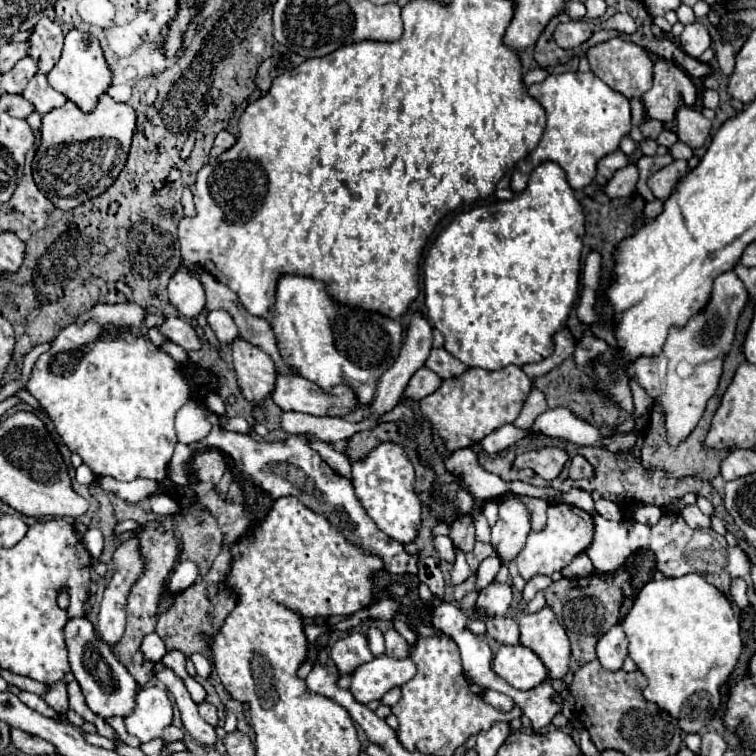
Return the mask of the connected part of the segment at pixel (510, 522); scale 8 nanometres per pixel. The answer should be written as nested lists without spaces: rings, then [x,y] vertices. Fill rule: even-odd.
[[[520,500],[500,504],[500,516],[492,528],[492,546],[502,562],[512,562],[526,544],[530,532],[530,514]]]

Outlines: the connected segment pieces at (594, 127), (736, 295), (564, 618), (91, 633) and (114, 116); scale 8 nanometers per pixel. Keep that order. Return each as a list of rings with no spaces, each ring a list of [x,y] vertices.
[[[564,72],[558,76],[550,74],[544,82],[532,84],[526,92],[542,104],[546,112],[546,128],[536,150],[516,164],[516,170],[512,174],[514,184],[510,182],[510,188],[514,192],[522,192],[528,184],[530,170],[546,160],[556,162],[566,172],[568,184],[574,190],[590,186],[596,176],[596,162],[602,156],[618,150],[620,140],[630,134],[628,98],[608,88],[592,72]]]
[[[724,272],[714,280],[712,298],[704,312],[690,318],[684,328],[668,332],[662,352],[654,358],[638,358],[634,362],[634,378],[646,394],[660,404],[664,414],[666,438],[670,446],[678,446],[698,424],[706,402],[714,396],[722,374],[722,362],[734,340],[738,316],[748,302],[748,292],[734,272]]]
[[[616,572],[614,578],[600,578],[596,574],[586,576],[586,578],[560,578],[558,582],[554,582],[552,586],[548,586],[544,590],[546,596],[546,606],[552,608],[552,612],[556,614],[556,620],[566,628],[566,634],[572,642],[572,660],[576,660],[580,666],[588,664],[596,658],[596,642],[618,622],[622,622],[622,604],[624,600],[632,600],[634,604],[634,590],[630,586],[630,576],[628,572]]]
[[[88,616],[70,618],[64,626],[64,636],[66,636],[70,670],[76,682],[82,686],[82,692],[90,710],[104,718],[114,716],[114,714],[126,716],[126,712],[134,708],[134,696],[138,692],[138,684],[130,676],[130,672],[126,672],[126,668],[114,658],[110,646],[96,636],[96,630],[90,618]]]
[[[102,94],[92,112],[82,112],[74,102],[50,110],[42,116],[40,146],[32,162],[34,182],[40,192],[60,210],[76,208],[78,204],[102,194],[126,164],[126,156],[136,128],[136,114],[128,104],[114,102]]]

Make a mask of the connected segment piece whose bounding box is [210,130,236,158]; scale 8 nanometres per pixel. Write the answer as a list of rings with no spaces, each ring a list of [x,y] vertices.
[[[222,130],[218,136],[216,136],[216,140],[214,140],[214,146],[212,146],[212,158],[216,158],[216,156],[220,156],[222,152],[226,152],[228,148],[232,148],[234,146],[234,142],[236,142],[236,138],[228,132],[228,130]]]

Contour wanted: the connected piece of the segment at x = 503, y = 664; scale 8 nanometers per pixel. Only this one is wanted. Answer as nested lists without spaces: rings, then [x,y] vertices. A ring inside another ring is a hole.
[[[522,644],[500,646],[498,652],[494,654],[492,670],[496,676],[500,676],[518,690],[530,690],[548,676],[538,656],[534,656],[534,652],[530,652]]]

